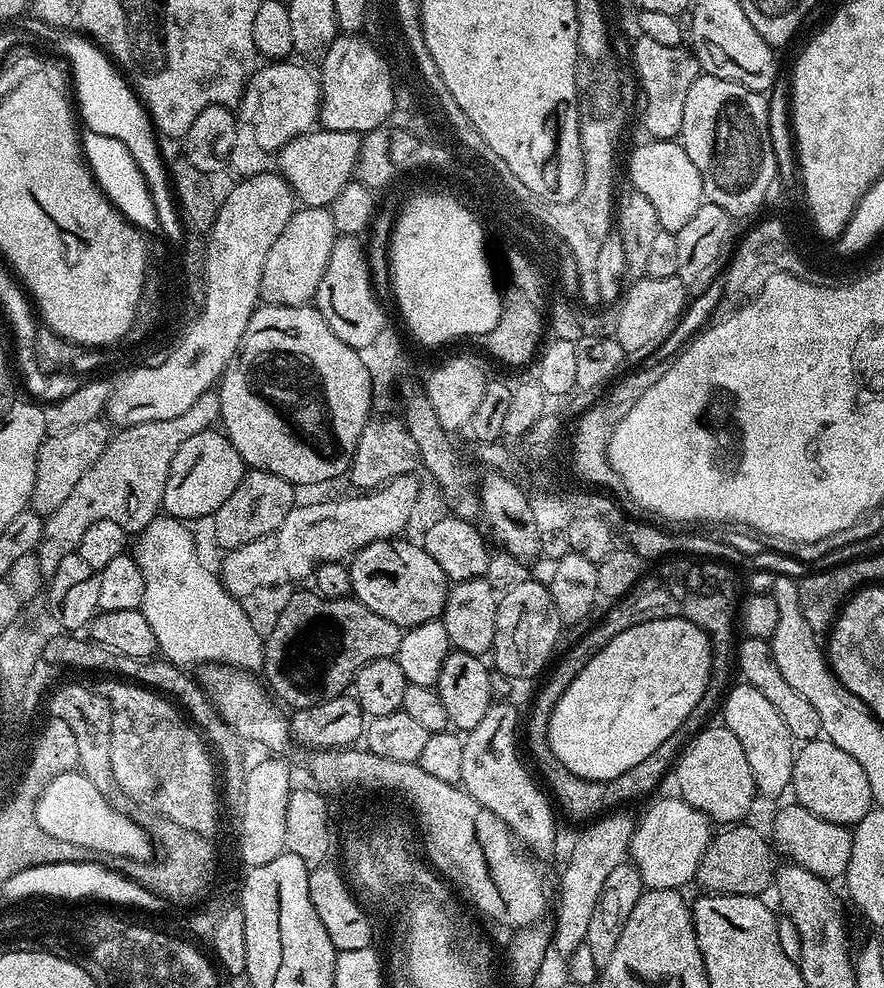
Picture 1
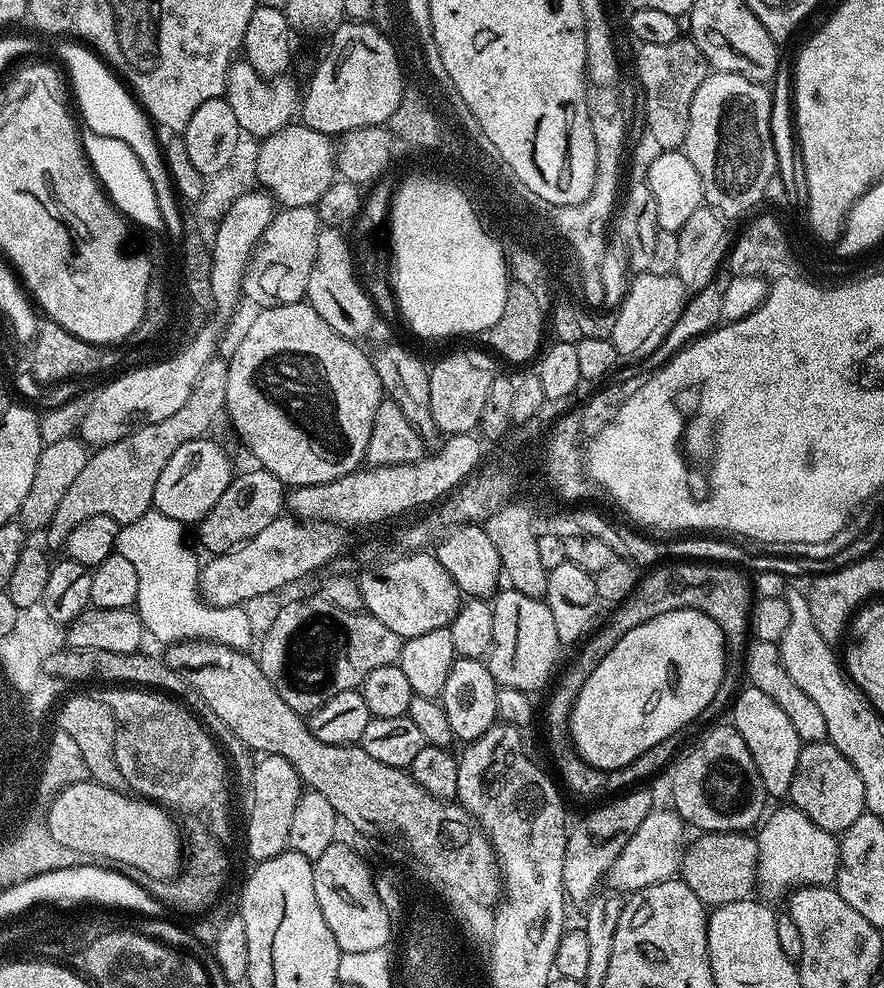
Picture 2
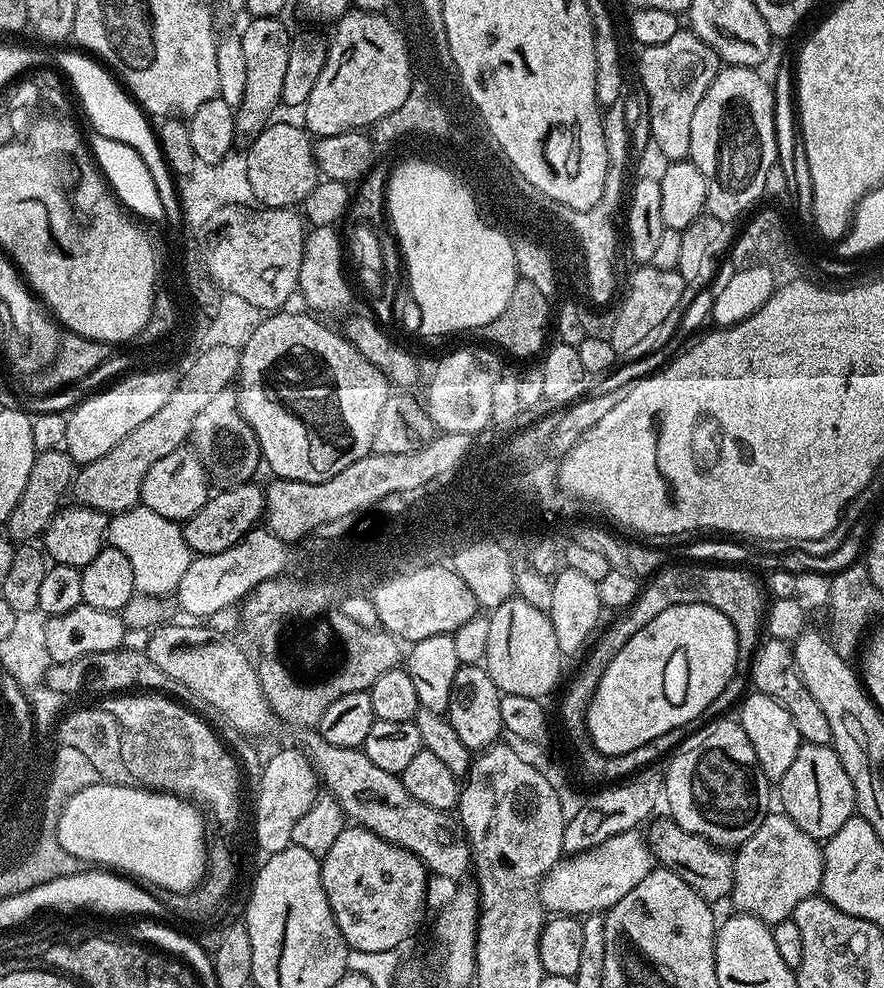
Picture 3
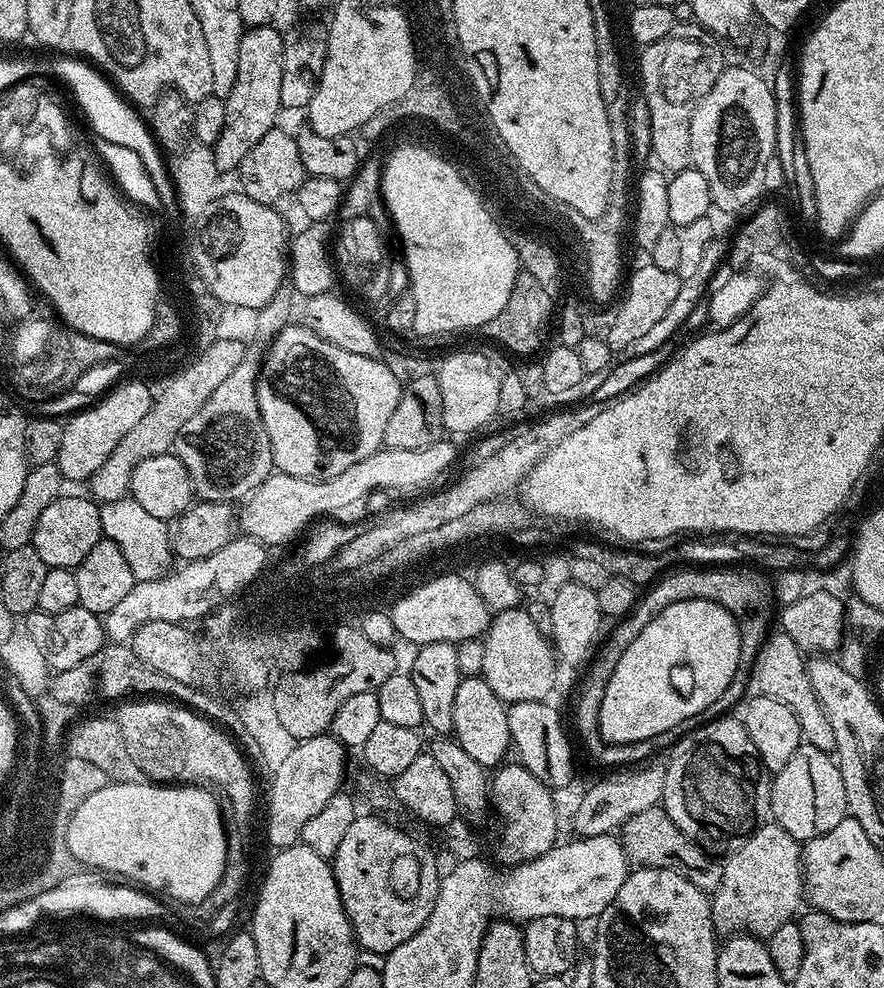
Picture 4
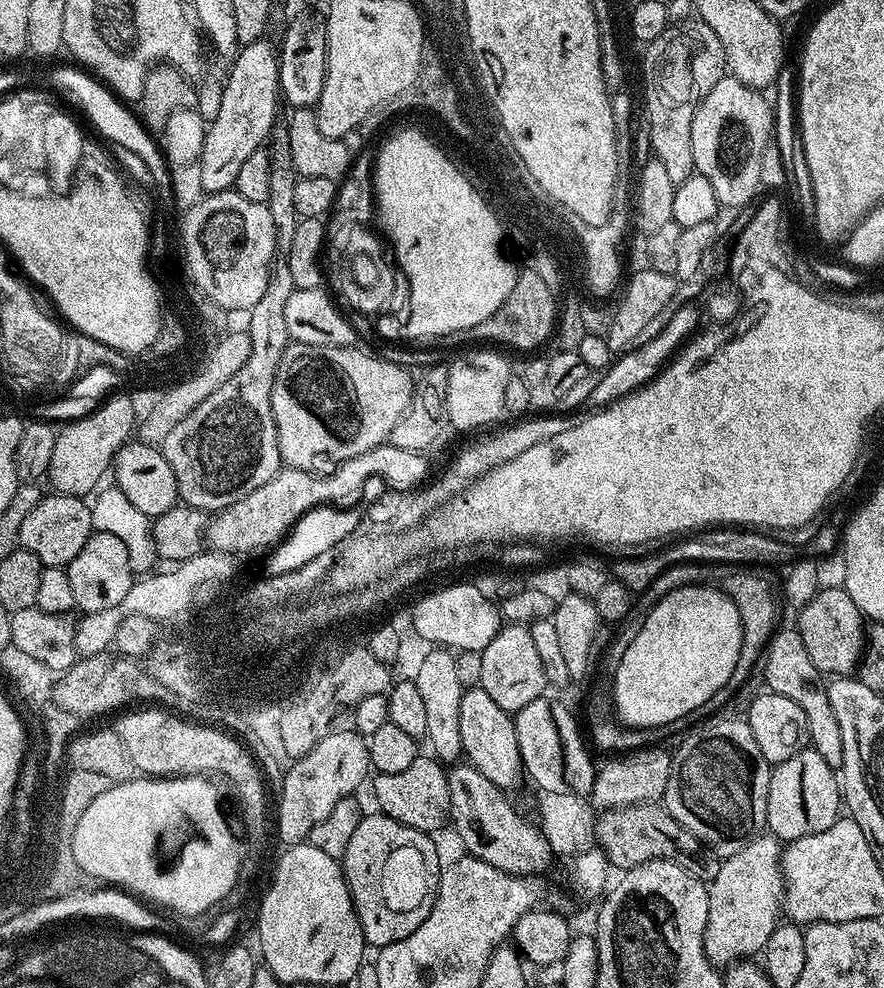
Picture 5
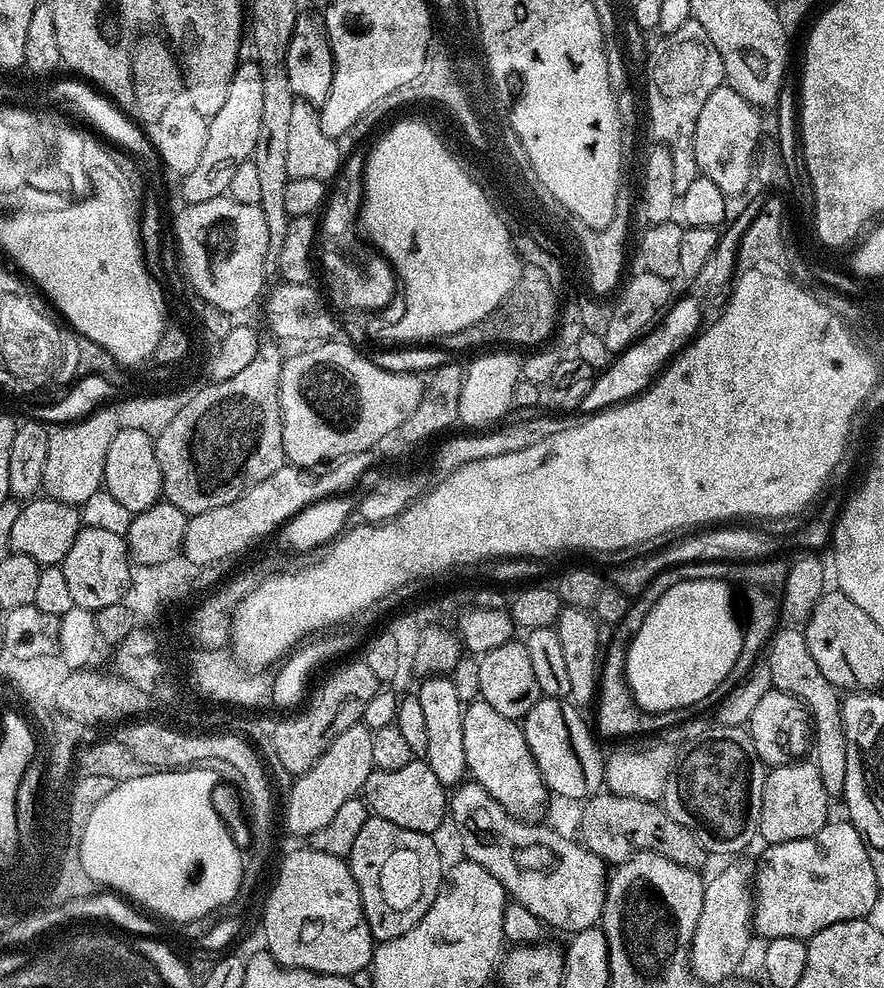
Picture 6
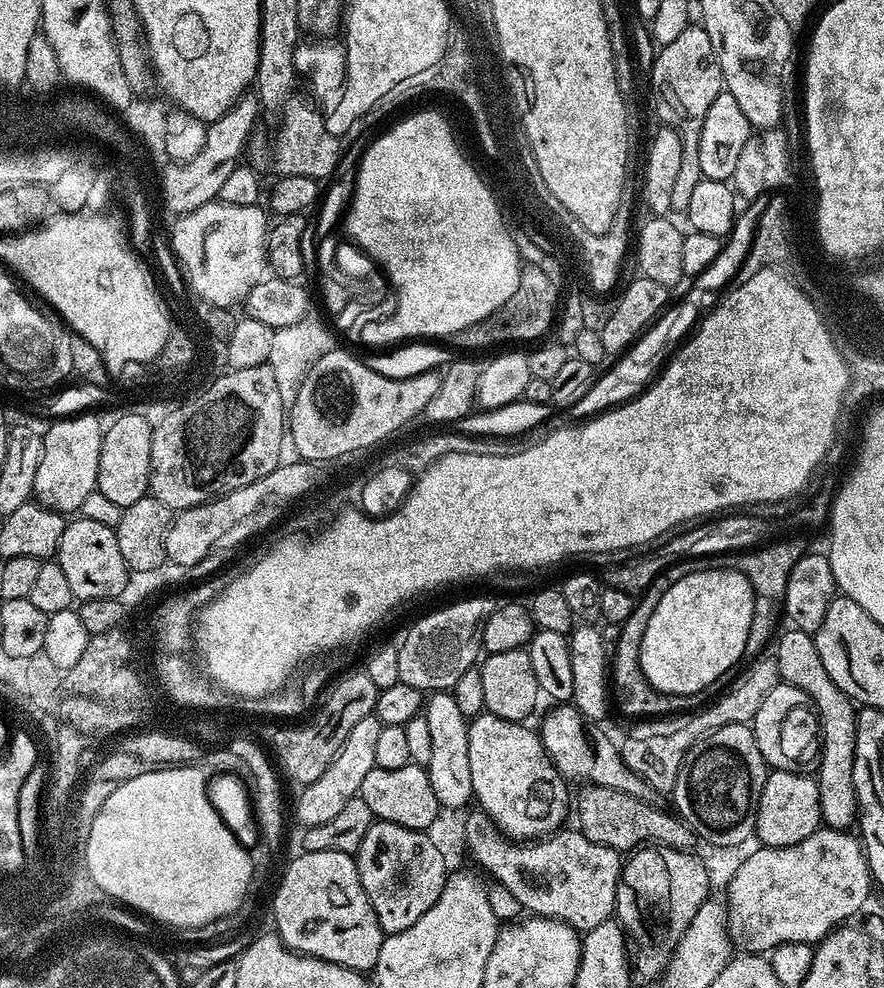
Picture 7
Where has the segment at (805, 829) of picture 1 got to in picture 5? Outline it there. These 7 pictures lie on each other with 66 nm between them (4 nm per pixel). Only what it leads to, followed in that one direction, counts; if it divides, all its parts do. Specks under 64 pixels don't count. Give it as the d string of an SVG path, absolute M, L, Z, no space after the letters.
M761 834L751 840L738 854L725 856L719 861L720 869L711 877L708 884L708 909L706 910L706 934L704 949L706 958L717 970L727 969L741 958L752 958L763 953L766 938L776 928L782 916L782 901L784 899L784 875L780 869L781 841L771 834Z

